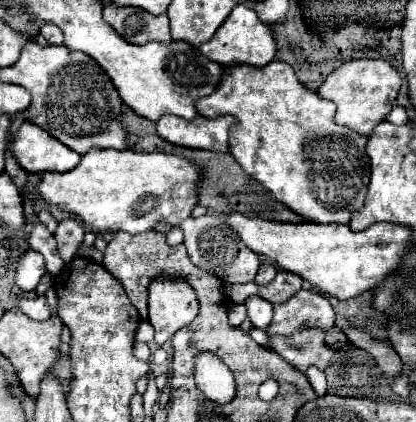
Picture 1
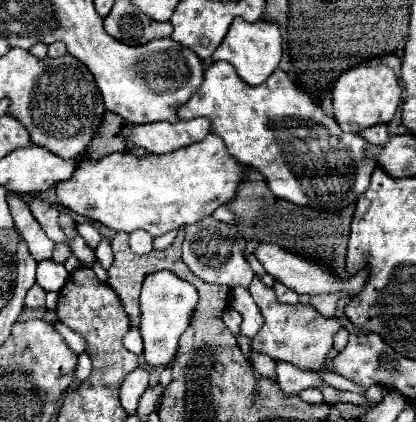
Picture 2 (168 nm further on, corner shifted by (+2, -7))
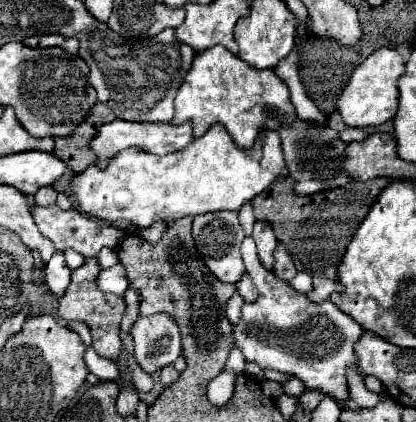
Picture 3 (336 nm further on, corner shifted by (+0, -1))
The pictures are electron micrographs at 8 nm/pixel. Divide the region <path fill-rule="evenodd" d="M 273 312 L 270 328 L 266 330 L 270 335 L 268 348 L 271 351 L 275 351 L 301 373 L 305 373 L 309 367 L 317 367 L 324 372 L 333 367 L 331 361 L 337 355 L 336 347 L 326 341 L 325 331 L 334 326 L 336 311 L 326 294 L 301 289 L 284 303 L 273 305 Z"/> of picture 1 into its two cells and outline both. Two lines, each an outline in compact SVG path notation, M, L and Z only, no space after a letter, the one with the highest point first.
M303 290L281 304L273 305L273 320L266 330L270 336L291 336L298 329L318 328L329 331L336 311L322 292Z
M318 328L298 329L291 336L269 336L268 348L275 351L277 355L285 359L289 365L295 369L305 373L309 367L317 367L321 371L327 372L331 369L335 355L337 355L336 347L330 345L325 339L325 331Z

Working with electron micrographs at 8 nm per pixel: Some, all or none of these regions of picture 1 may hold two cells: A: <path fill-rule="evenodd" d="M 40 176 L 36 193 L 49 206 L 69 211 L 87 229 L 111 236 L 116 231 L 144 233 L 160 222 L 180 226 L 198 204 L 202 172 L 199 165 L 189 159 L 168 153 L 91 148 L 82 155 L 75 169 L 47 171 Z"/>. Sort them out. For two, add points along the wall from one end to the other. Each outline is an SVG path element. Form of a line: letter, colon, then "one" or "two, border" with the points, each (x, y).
A: one

